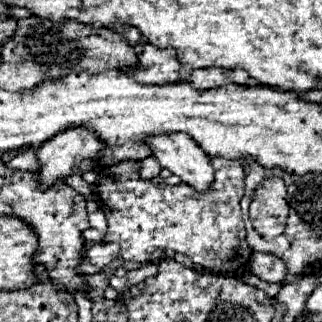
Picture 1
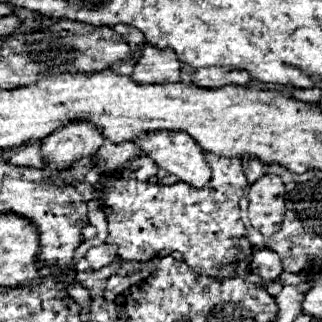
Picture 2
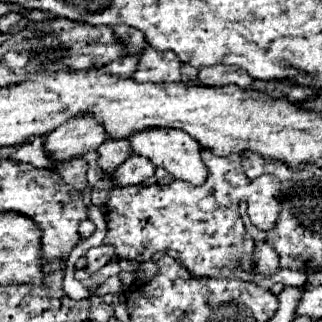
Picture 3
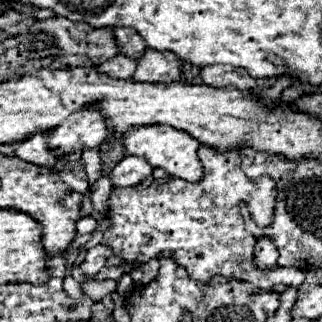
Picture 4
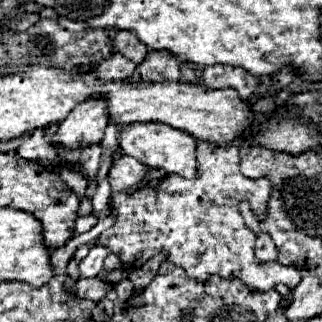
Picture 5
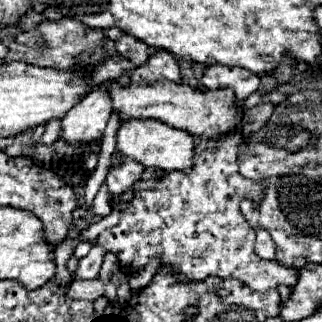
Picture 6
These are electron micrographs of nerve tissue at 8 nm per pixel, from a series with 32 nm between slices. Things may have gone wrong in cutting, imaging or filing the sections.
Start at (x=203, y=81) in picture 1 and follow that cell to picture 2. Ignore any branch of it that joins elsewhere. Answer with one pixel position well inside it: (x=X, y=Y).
(x=205, y=77)

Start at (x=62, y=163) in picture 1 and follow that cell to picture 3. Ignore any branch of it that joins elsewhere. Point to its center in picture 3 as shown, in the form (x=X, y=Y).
(x=82, y=134)

